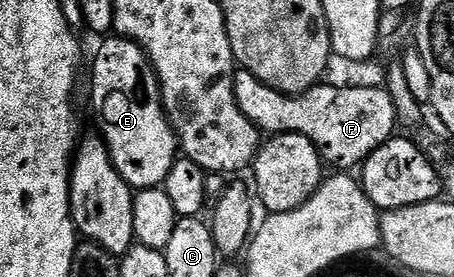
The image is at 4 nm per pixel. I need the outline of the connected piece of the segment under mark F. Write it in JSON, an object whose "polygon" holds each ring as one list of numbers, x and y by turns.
{"polygon":[[238,68,232,74,232,78,235,103,239,107,239,111,243,111,243,115,247,115,250,123,257,126,262,134,298,133,303,135,307,139,311,139,311,143,320,151,322,162,329,164,330,161,337,168,334,170,337,171,353,171,353,168,356,170,358,167,364,166,367,158,379,146,386,145,398,128,395,103,391,99,388,88,385,87,376,89,373,85,353,85,350,89,344,89,341,85,318,83,307,91,290,95,267,87,267,83,255,79,255,75,251,75,251,71,246,69]]}

